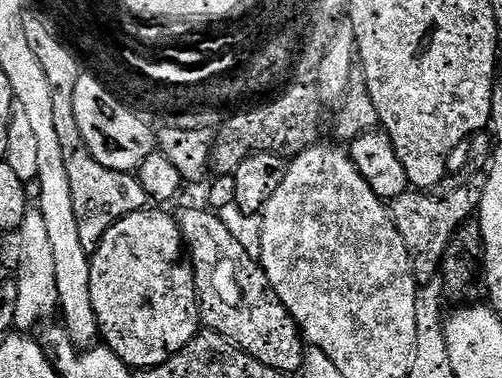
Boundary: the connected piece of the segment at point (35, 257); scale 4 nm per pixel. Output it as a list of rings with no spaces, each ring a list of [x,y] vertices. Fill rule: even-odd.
[[[31,210],[26,213],[22,227],[16,233],[18,239],[18,268],[16,264],[16,322],[18,330],[34,330],[41,320],[59,311],[58,287],[56,286],[56,258],[52,252],[52,238],[48,236],[48,222],[41,211]]]

